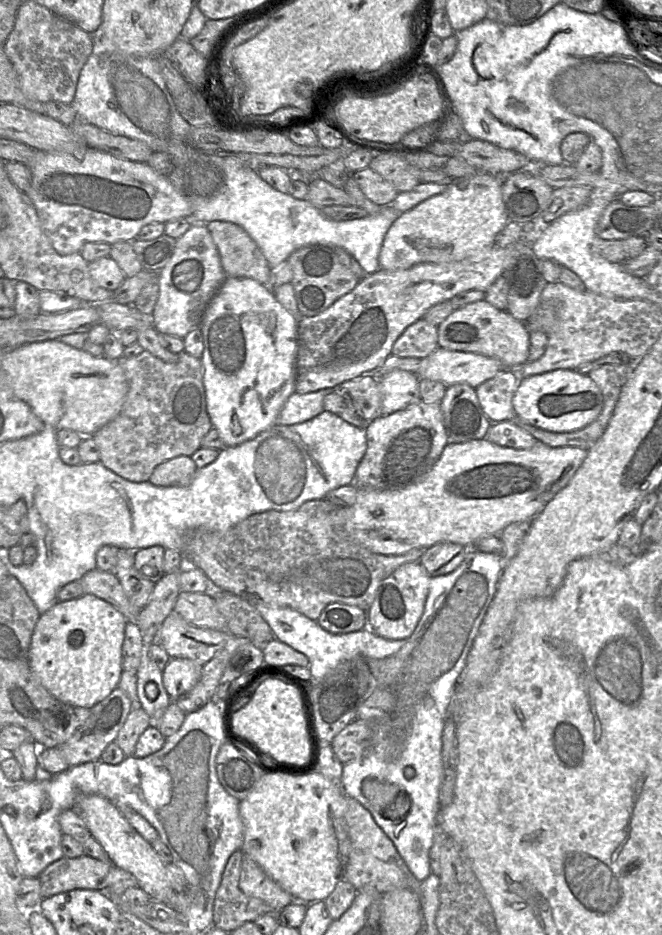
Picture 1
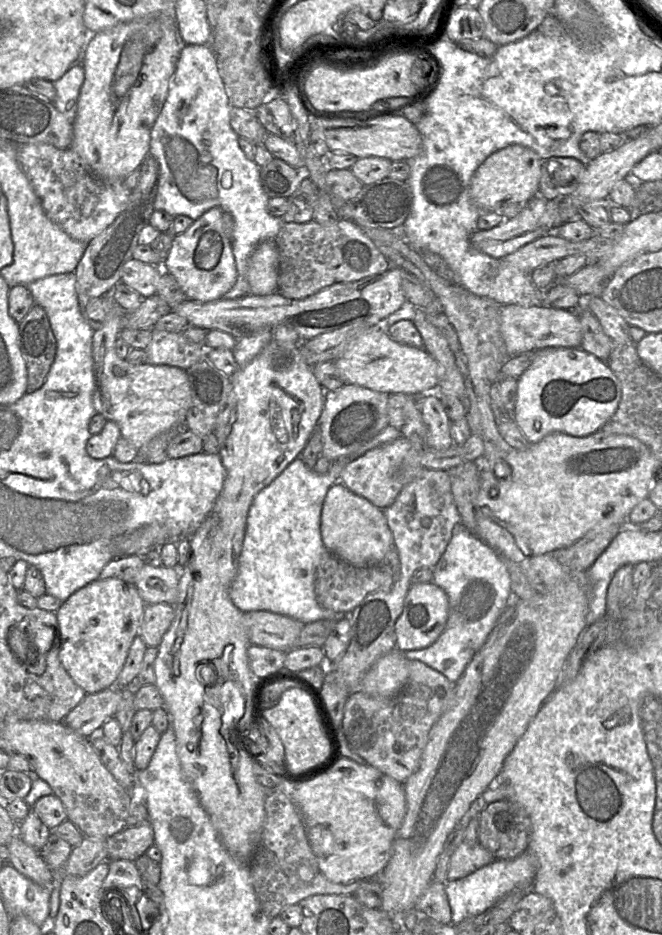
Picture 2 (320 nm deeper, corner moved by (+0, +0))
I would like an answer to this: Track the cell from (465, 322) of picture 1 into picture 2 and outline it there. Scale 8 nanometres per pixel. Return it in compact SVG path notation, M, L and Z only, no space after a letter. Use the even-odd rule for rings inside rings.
M502 305L500 319L501 333L510 357L545 348L580 348L582 342L581 324L575 310Z

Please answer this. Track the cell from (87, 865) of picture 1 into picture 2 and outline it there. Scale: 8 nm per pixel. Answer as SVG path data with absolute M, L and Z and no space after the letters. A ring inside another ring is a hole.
M150 820L140 825L124 828L106 839L108 861L129 860L135 862L154 844L154 832Z

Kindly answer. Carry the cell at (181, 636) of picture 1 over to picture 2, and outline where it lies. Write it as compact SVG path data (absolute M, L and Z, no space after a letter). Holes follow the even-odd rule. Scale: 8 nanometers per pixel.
M146 604L138 635L147 647L159 646L174 616L174 607L170 604Z

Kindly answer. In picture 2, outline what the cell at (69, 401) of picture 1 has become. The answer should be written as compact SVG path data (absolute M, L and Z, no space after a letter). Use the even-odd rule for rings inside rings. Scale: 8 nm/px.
M107 293L105 295L110 295L110 302L113 304L113 309L110 312L110 319L106 322L106 324L102 328L94 332L92 338L92 354L93 354L94 374L95 374L95 391L93 394L93 406L96 410L96 413L102 414L108 421L111 420L116 422L120 428L121 437L127 439L134 445L136 449L139 449L156 435L166 432L175 427L185 426L187 411L191 406L191 388L186 374L186 370L182 368L168 366L168 365L153 365L146 362L140 364L132 364L129 363L126 359L120 359L118 357L115 349L115 343L117 338L120 337L121 331L123 330L122 316L124 315L125 310L115 301L111 293Z

